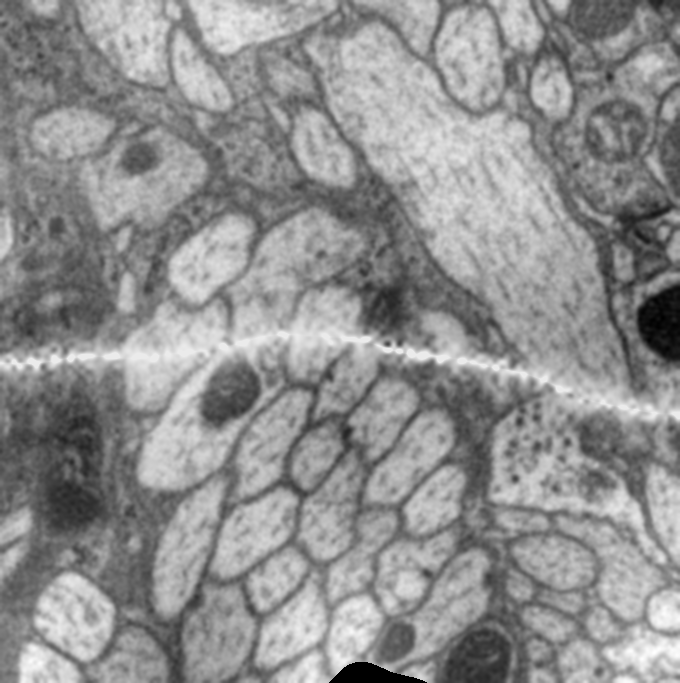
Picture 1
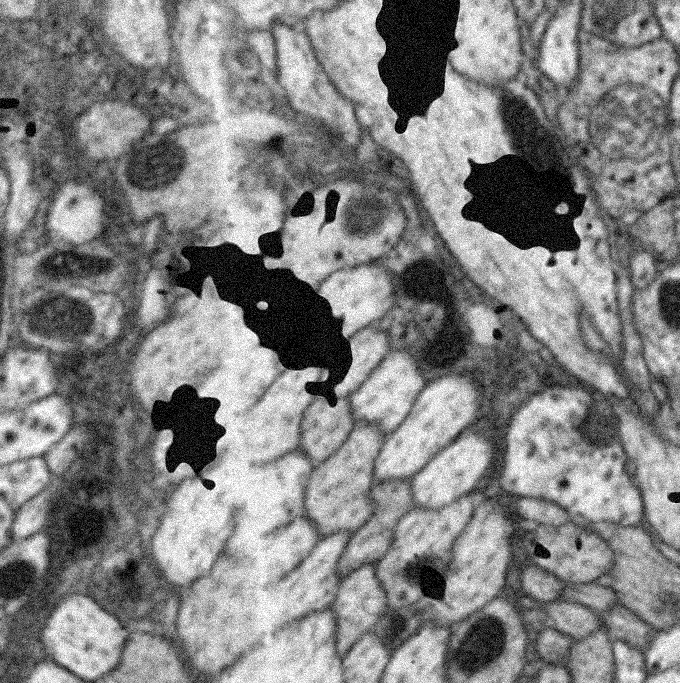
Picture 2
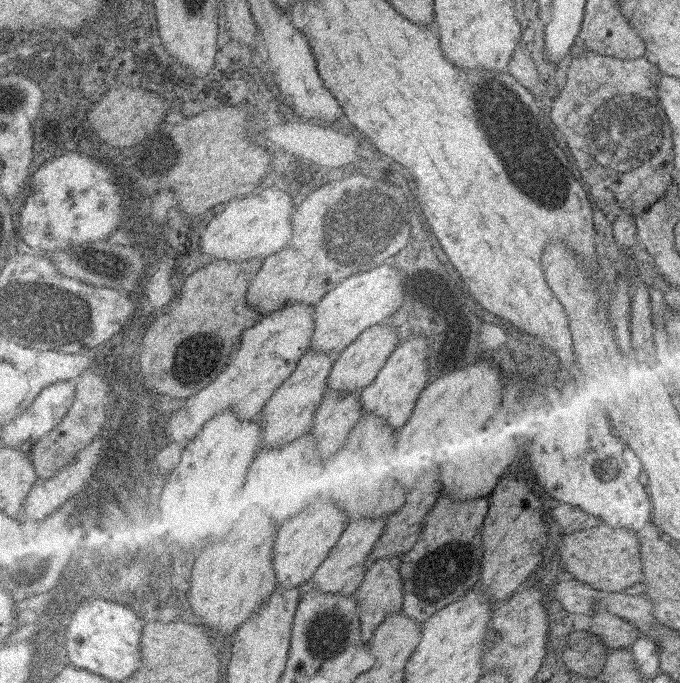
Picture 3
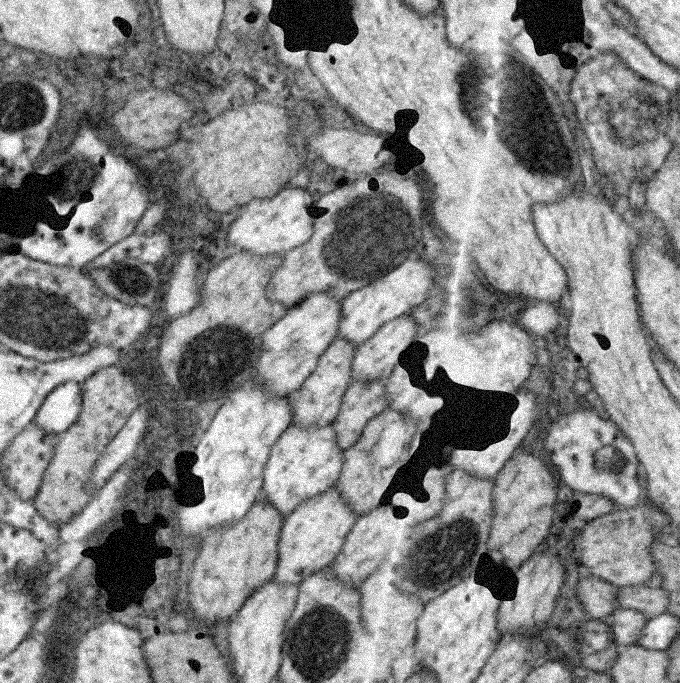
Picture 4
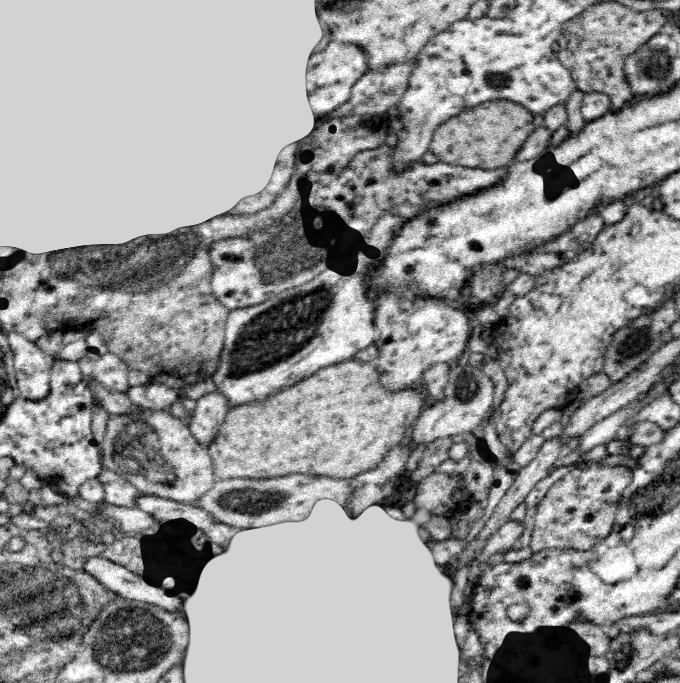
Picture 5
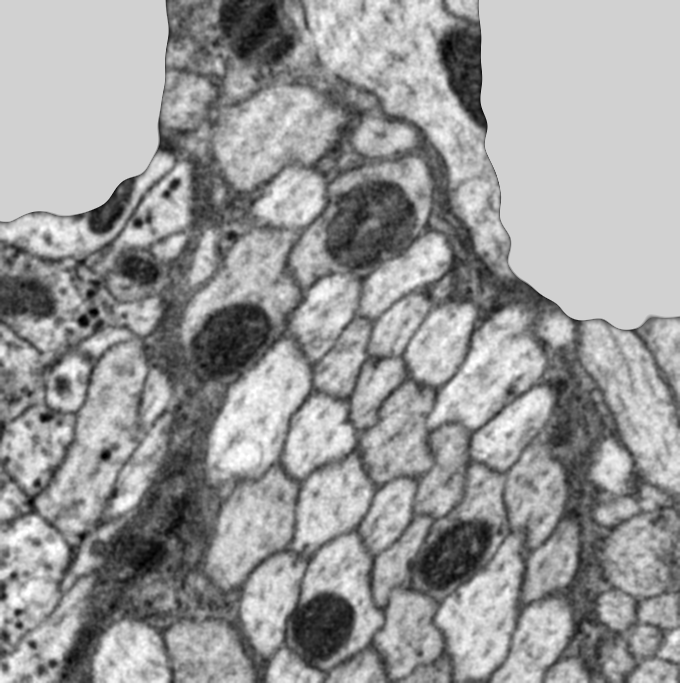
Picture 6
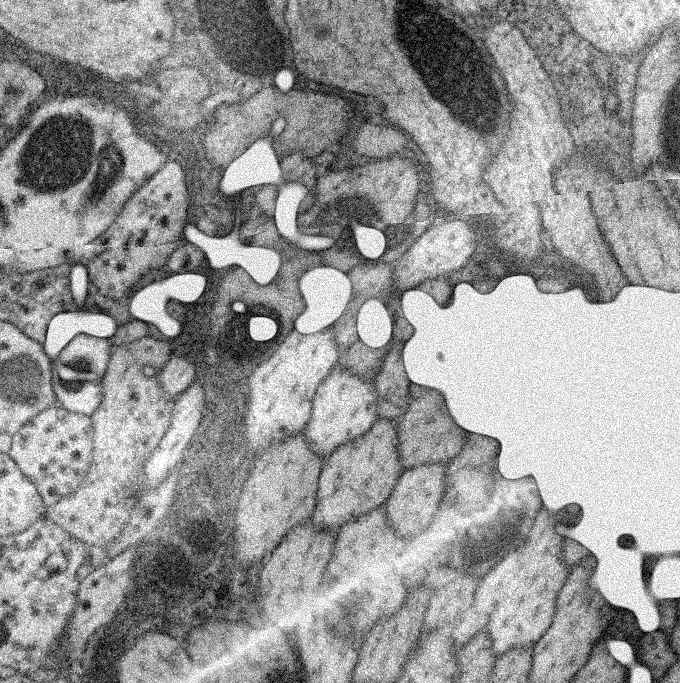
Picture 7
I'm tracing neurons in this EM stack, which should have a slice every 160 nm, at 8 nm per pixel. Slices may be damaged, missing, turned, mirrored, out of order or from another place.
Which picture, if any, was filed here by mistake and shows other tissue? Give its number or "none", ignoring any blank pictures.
5

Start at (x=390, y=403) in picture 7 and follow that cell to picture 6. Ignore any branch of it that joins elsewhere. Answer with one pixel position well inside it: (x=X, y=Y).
(x=380, y=377)

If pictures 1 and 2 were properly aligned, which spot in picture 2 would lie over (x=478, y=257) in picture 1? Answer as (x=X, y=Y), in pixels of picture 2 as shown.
(x=486, y=250)

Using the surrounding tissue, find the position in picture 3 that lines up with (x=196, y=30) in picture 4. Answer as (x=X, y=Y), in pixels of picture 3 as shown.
(x=191, y=21)

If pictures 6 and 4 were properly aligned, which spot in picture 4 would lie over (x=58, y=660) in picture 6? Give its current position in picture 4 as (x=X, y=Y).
(x=55, y=671)

